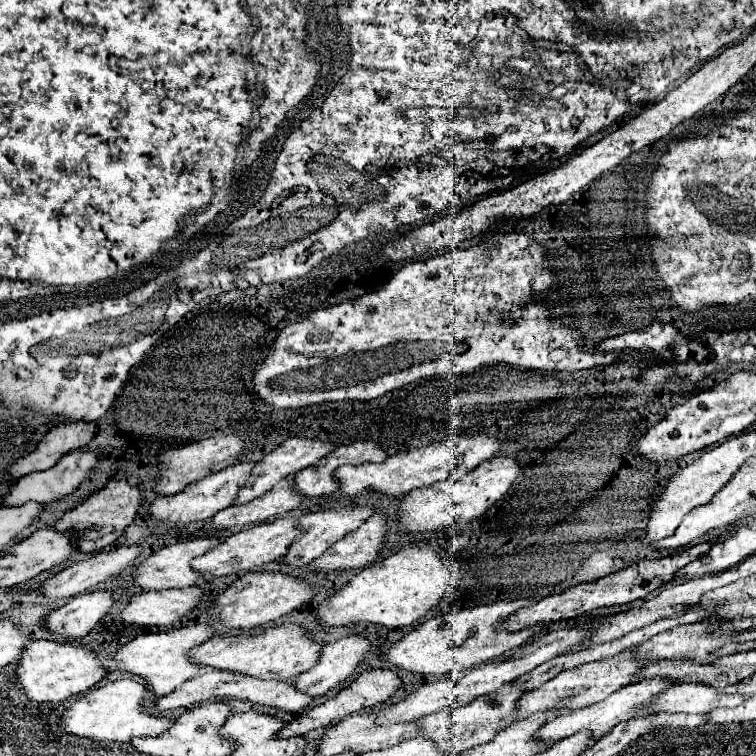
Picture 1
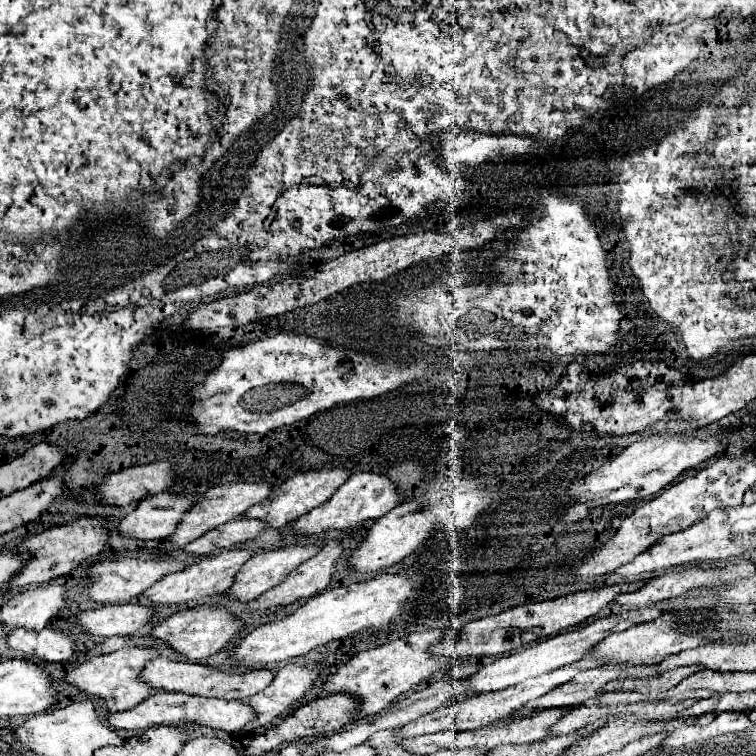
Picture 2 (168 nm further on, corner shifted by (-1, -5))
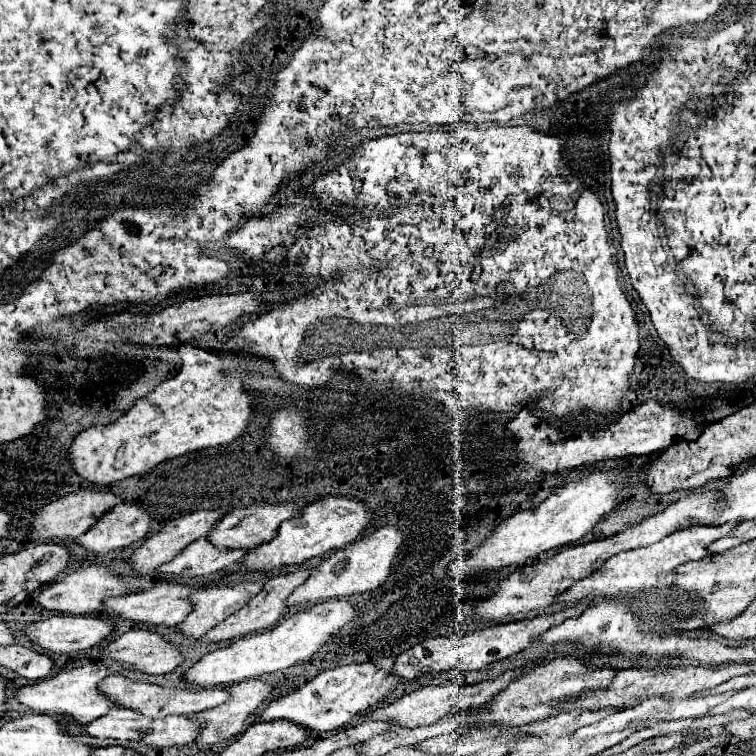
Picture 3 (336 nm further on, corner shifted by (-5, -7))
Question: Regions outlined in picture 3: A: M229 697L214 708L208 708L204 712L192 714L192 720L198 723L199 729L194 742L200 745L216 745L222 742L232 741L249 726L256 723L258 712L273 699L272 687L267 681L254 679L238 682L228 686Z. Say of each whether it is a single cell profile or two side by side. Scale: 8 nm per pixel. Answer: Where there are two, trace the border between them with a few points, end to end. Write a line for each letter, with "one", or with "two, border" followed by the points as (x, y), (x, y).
A: one

